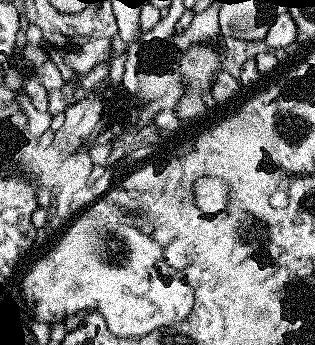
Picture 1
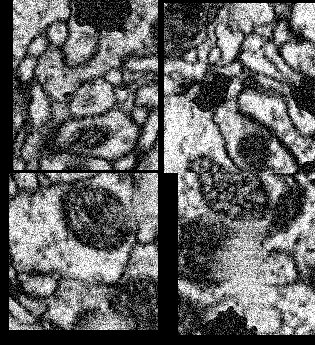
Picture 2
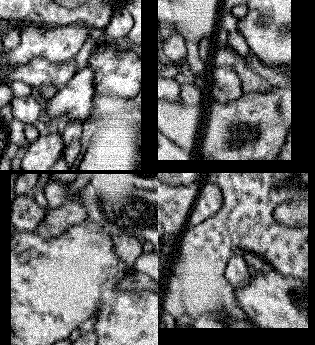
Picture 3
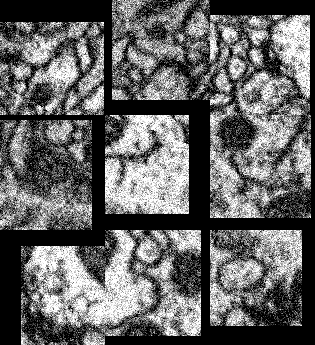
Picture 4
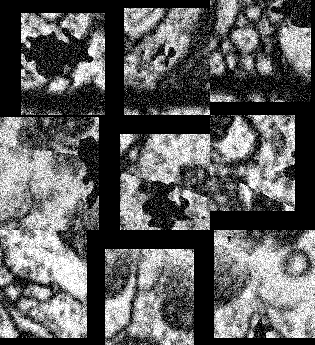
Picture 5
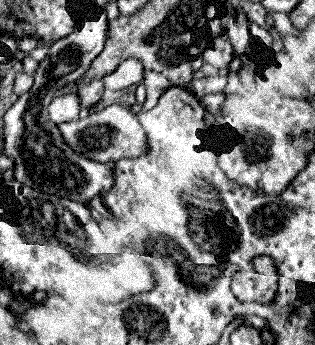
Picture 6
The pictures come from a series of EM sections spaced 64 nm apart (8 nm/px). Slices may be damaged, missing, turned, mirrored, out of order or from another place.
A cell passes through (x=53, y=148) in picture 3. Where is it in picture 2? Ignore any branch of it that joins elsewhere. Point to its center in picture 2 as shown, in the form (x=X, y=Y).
(x=96, y=96)

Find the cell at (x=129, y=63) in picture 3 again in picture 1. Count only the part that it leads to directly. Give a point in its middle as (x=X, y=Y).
(x=168, y=120)

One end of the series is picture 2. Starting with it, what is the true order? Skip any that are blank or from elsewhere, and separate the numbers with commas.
2, 5, 6, 4, 1, 3

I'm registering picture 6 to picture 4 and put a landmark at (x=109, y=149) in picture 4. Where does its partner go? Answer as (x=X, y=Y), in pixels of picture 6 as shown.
(x=112, y=158)

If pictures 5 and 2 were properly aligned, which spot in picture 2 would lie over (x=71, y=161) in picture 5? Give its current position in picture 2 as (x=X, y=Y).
(x=72, y=161)

